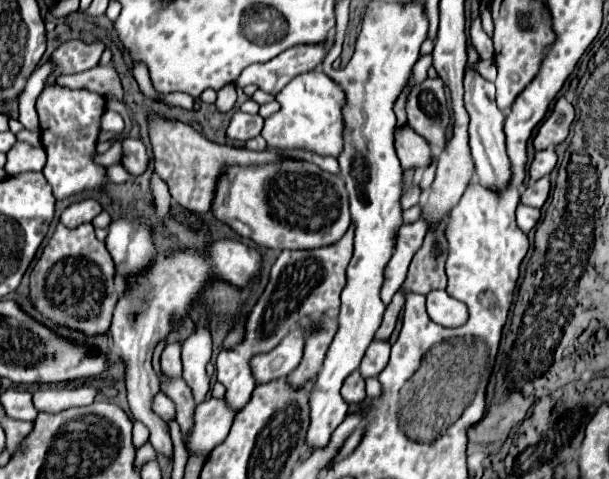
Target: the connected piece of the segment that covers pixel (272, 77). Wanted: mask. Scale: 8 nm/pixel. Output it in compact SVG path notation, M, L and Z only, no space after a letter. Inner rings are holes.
M292 46L286 54L278 54L270 62L248 66L236 84L240 88L256 84L260 90L276 96L294 76L318 68L326 54L328 46Z

